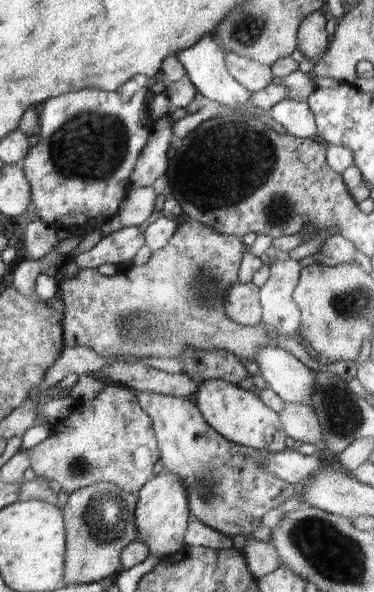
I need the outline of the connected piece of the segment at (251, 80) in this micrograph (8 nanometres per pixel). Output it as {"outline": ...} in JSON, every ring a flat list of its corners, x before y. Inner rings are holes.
{"outline":[[225,51,225,64,230,75,251,92,264,89,273,79,271,66,234,52]]}

